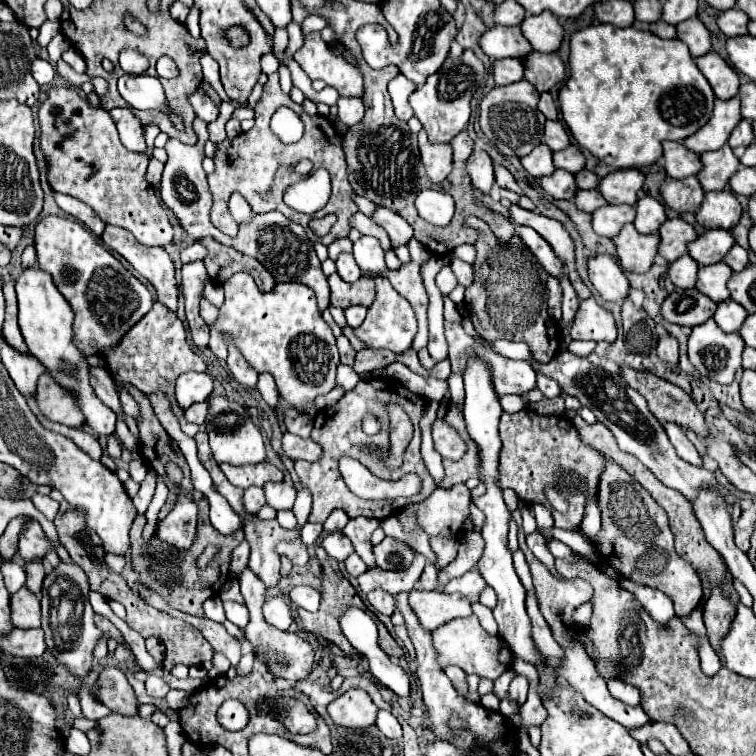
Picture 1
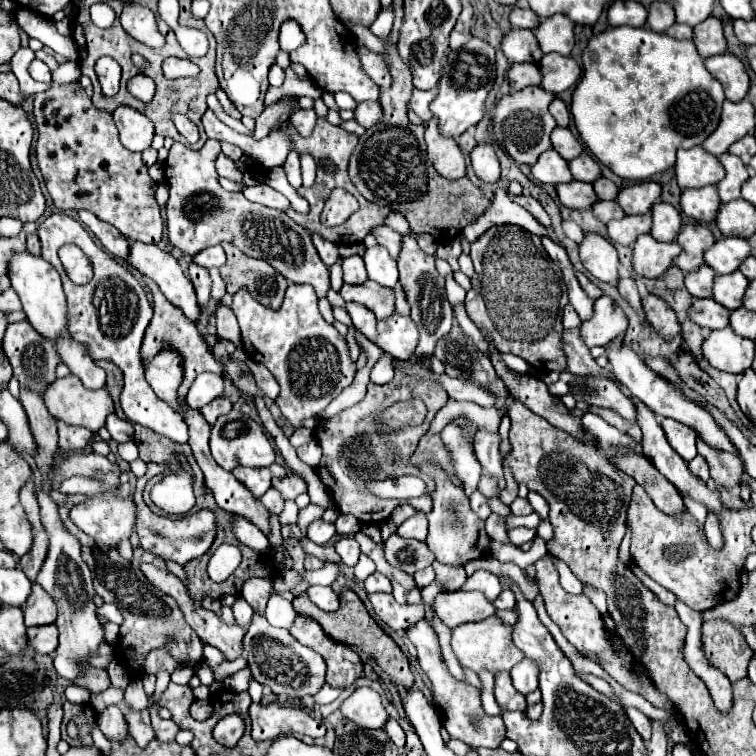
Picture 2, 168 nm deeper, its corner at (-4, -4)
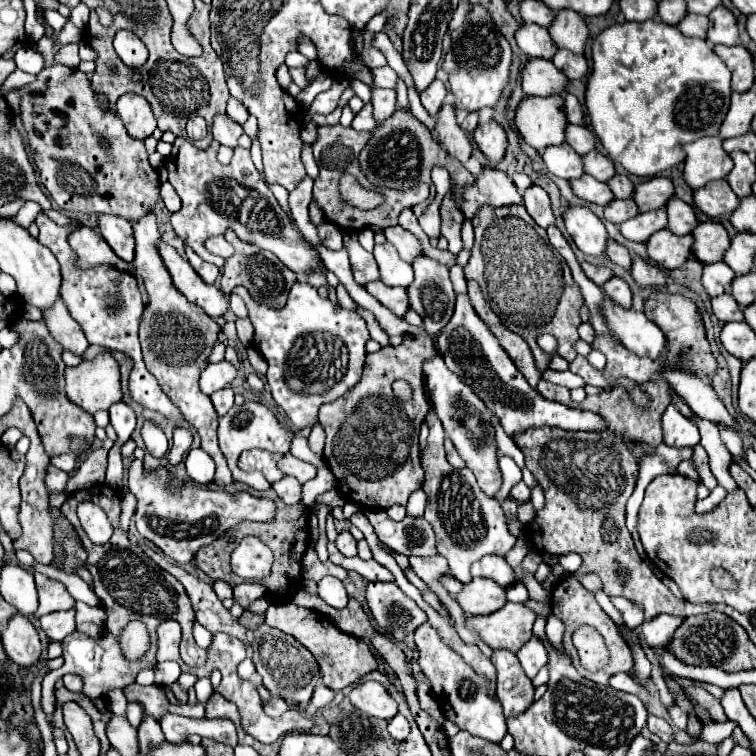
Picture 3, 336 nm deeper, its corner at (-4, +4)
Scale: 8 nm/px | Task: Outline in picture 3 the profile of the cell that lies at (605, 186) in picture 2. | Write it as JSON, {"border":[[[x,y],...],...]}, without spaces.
{"border":[[[616,174],[616,176],[612,176],[606,184],[610,186],[610,190],[614,192],[616,198],[630,198],[632,192],[634,192],[634,184],[628,180],[628,176]]]}

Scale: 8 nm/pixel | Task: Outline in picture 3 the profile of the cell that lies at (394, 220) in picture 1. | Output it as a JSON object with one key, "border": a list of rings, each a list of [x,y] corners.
{"border":[[[416,256],[412,266],[414,282],[406,288],[410,308],[422,316],[424,330],[436,336],[450,320],[450,308],[456,300],[448,268],[428,256]]]}

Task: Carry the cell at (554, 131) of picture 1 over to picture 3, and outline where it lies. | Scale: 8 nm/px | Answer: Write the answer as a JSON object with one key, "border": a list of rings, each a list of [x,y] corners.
{"border":[[[568,124],[566,130],[566,142],[582,156],[586,152],[590,152],[594,148],[594,134],[586,128],[586,126],[576,126],[576,124]]]}

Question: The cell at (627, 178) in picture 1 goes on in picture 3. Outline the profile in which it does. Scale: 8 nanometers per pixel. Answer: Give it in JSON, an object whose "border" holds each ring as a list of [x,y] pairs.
{"border":[[[656,176],[648,182],[642,182],[634,188],[634,200],[638,204],[640,212],[650,212],[656,208],[662,208],[666,204],[666,200],[672,196],[674,186],[670,178],[664,176]]]}

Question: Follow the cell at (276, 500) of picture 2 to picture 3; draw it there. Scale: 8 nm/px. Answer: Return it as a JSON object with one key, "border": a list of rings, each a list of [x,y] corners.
{"border":[[[284,476],[280,482],[274,482],[272,488],[276,490],[276,494],[280,496],[280,500],[284,504],[298,504],[302,498],[300,482],[296,482],[296,478],[292,478],[292,476]]]}

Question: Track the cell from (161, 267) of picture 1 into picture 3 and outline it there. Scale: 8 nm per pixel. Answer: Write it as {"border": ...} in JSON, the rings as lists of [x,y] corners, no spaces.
{"border":[[[160,240],[156,244],[156,250],[158,250],[176,290],[182,292],[188,298],[188,302],[200,306],[212,318],[222,316],[226,312],[228,300],[224,298],[224,294],[216,286],[204,284],[202,278],[198,274],[194,274],[194,268],[188,264],[188,260],[184,260],[170,244]]]}

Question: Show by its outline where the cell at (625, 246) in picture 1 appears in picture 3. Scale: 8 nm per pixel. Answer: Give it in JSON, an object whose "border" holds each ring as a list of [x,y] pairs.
{"border":[[[658,230],[646,242],[648,258],[654,264],[658,264],[660,268],[674,270],[690,258],[692,242],[694,242],[694,238],[690,234],[676,236],[676,234],[670,234],[670,230]]]}

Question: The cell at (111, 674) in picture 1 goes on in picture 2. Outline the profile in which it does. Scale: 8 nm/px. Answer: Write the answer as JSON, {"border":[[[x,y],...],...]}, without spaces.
{"border":[[[124,704],[120,706],[124,716],[126,716],[126,722],[130,726],[130,736],[136,740],[136,744],[142,748],[142,746],[148,746],[148,742],[152,742],[156,738],[152,726],[150,726],[150,714],[148,710],[144,712],[134,712],[130,708],[126,708]]]}

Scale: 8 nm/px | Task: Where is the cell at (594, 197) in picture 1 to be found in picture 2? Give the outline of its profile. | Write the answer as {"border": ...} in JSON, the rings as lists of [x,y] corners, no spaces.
{"border":[[[598,200],[598,202],[592,206],[592,212],[594,212],[594,216],[596,216],[600,222],[604,222],[604,224],[608,224],[610,220],[620,220],[620,218],[626,216],[624,210],[622,210],[616,202],[604,202],[604,200]]]}

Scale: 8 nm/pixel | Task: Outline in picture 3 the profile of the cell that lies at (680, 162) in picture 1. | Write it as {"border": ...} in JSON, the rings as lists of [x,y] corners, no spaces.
{"border":[[[706,136],[696,142],[684,144],[684,180],[692,190],[706,186],[710,180],[726,178],[732,170],[732,158],[722,148],[718,136]]]}

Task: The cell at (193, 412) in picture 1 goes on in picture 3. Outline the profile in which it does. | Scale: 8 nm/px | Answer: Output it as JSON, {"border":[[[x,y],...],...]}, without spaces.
{"border":[[[226,386],[226,388],[218,390],[218,392],[214,392],[214,394],[210,396],[210,400],[212,400],[218,416],[224,416],[224,414],[232,408],[232,404],[234,404],[234,392],[232,392],[230,386]]]}

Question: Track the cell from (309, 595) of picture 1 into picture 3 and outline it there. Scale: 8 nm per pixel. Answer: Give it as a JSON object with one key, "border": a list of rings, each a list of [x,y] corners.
{"border":[[[324,576],[318,582],[318,596],[332,608],[344,608],[348,604],[348,594],[344,584],[334,576]]]}

